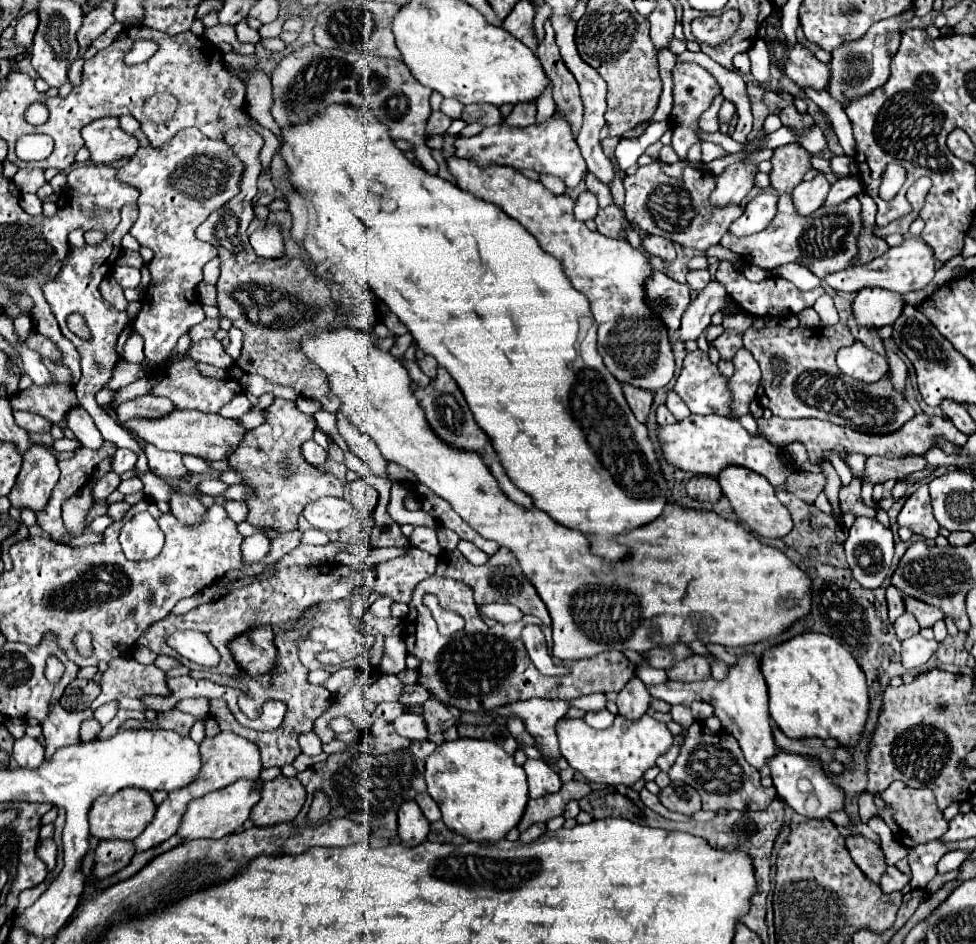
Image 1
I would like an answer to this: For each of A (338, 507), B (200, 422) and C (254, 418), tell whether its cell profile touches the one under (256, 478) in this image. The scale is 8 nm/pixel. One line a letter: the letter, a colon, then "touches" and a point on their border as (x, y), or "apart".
A: touches (318, 498)
B: touches (238, 445)
C: touches (261, 423)

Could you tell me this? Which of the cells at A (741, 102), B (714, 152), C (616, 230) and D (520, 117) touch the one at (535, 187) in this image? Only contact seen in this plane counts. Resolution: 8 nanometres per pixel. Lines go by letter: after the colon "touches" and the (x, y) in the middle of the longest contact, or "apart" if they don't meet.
A: apart
B: apart
C: touches (611, 237)
D: apart

